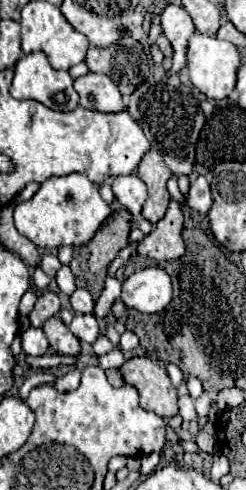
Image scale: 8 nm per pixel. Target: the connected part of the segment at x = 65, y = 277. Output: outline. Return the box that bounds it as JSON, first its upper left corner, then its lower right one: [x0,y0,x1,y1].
[56,266,76,296]

